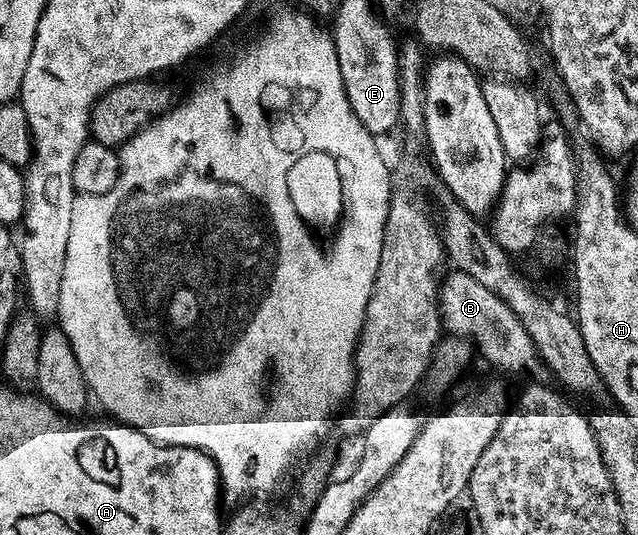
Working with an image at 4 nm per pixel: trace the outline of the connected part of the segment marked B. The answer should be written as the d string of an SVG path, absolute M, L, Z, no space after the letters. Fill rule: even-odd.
M457 271L448 273L438 291L438 311L442 315L443 330L451 338L469 341L477 356L479 353L502 373L526 373L529 369L539 368L540 358L532 339L514 312L495 293L488 291L484 283L476 283L472 275Z

